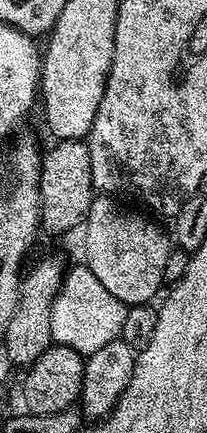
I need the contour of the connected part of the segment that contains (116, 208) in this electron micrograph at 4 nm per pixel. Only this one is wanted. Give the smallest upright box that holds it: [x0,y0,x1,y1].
[82,195,170,307]

